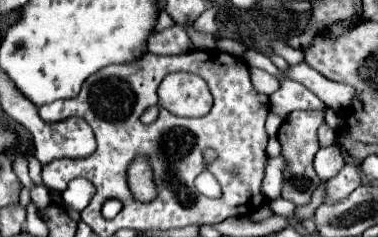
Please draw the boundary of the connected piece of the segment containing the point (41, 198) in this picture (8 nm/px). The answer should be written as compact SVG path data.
M34 185L34 187L30 189L30 197L32 197L32 201L34 201L34 205L36 205L38 209L42 209L44 205L48 205L48 203L50 203L48 189L46 189L44 185Z

